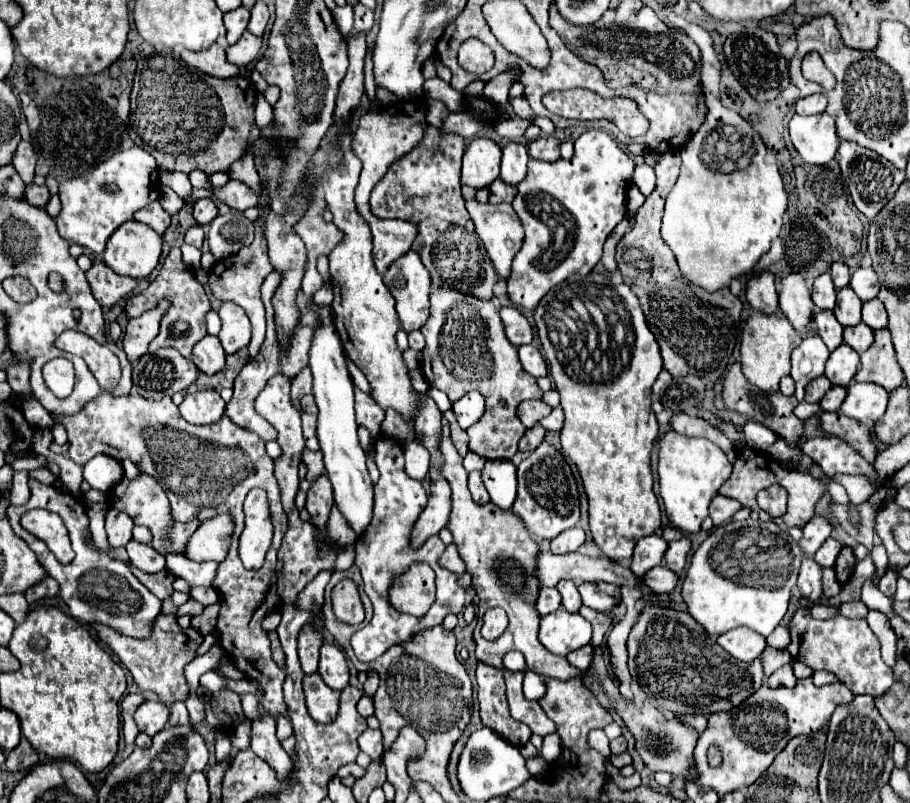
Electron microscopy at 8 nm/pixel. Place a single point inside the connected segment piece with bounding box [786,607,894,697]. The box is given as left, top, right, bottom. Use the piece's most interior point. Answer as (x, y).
(846, 647)

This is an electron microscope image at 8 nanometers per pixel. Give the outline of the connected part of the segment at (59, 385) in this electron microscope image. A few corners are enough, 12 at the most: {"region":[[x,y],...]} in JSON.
{"region":[[64,357],[44,365],[42,374],[58,399],[74,387],[72,361]]}

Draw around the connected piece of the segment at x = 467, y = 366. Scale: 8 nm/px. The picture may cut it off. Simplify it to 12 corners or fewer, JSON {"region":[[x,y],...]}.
{"region":[[430,295],[420,367],[458,401],[486,399],[470,451],[512,459],[540,399],[494,303]]}

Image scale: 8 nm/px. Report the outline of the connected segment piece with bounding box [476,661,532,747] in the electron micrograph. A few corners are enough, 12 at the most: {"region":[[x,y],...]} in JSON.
{"region":[[478,661],[480,717],[514,747],[532,733],[508,711],[502,669]]}

